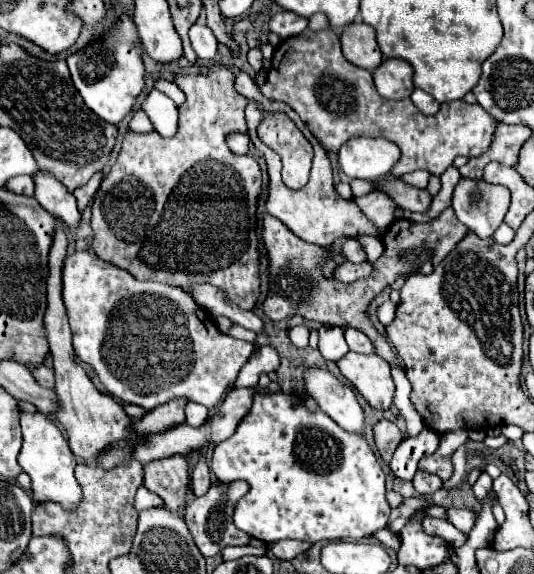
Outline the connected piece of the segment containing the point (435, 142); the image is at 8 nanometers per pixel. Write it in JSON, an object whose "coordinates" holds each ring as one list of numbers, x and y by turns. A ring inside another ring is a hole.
{"coordinates":[[330,27,318,33,306,29,304,33,282,41,274,51,272,67,260,91,270,99,288,103,328,153,336,153,350,137,358,133,372,137,382,135,390,139,400,147,402,153,396,167,392,167,392,175,404,175,424,169,440,177,452,165,456,155,482,155,488,149,498,123,478,103,468,105,464,101,450,101,440,105,440,111,436,115,426,117,410,103,410,99,382,99,374,87,372,73,354,67,344,59,340,37],[330,97,354,99,352,113,330,111,328,105,322,101]]}

